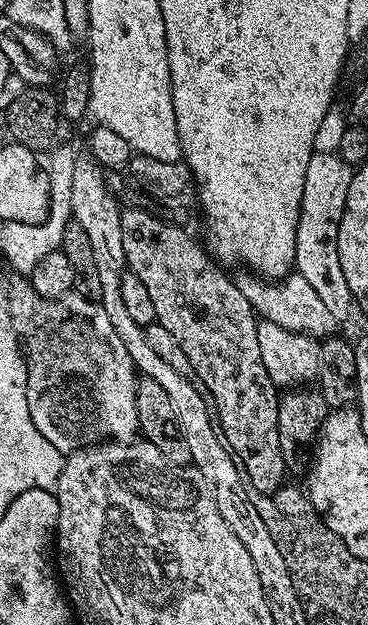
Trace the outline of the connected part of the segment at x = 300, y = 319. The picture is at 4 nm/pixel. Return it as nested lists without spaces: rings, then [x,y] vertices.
[[[240,271],[234,277],[238,291],[250,299],[253,309],[257,314],[263,315],[267,320],[278,323],[280,327],[286,327],[295,333],[306,333],[313,339],[325,339],[337,332],[338,319],[326,303],[322,303],[322,295],[314,292],[314,287],[302,279],[302,275],[295,271],[283,279],[265,280],[265,278],[251,272]]]

